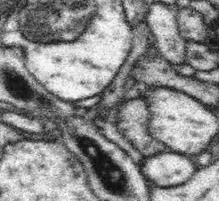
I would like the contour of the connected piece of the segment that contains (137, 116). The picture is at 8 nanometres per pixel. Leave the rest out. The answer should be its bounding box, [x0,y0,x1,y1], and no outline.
[117,98,167,158]

